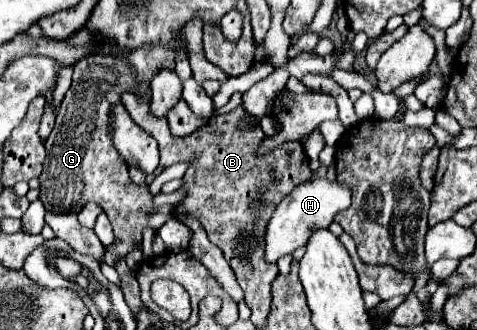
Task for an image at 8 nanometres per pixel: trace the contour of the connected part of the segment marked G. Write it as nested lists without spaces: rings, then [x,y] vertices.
[[[142,45],[130,57],[132,65],[118,61],[116,57],[86,57],[74,67],[72,85],[60,103],[56,113],[56,125],[46,141],[46,161],[40,175],[40,199],[46,211],[54,213],[76,213],[74,205],[86,205],[88,201],[104,207],[114,235],[120,239],[114,243],[104,257],[104,263],[116,267],[116,263],[134,249],[134,241],[142,239],[142,229],[158,229],[164,221],[172,217],[172,207],[162,205],[154,209],[148,185],[132,183],[128,175],[128,165],[122,161],[120,153],[114,149],[108,131],[108,113],[112,105],[120,103],[124,91],[134,91],[134,77],[154,79],[154,73],[166,65],[174,69],[174,53],[168,45]]]

